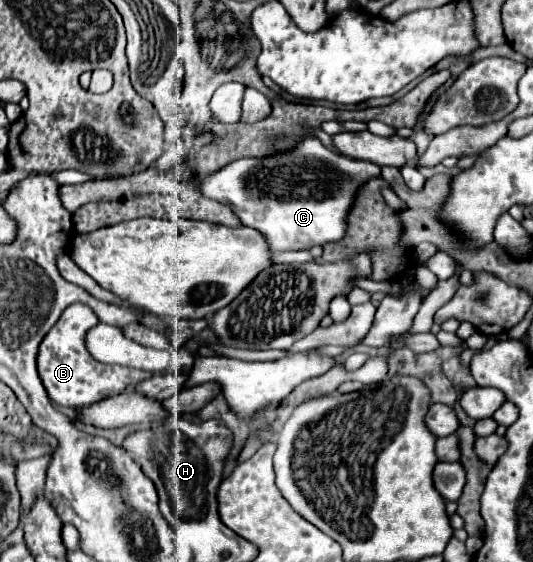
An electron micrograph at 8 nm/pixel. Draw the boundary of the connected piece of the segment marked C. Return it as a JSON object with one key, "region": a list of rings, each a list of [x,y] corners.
{"region":[[[305,138],[289,154],[235,160],[217,170],[217,174],[203,178],[199,188],[207,198],[227,204],[243,226],[259,230],[271,252],[285,252],[341,240],[345,236],[345,214],[353,204],[357,188],[379,172],[379,166],[373,162],[367,166],[367,162],[327,150],[319,138]]]}

